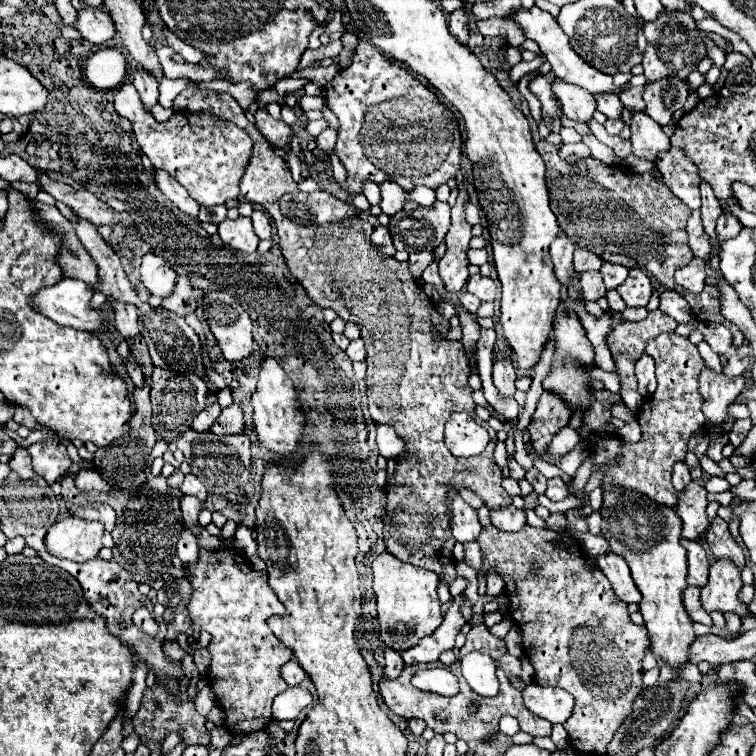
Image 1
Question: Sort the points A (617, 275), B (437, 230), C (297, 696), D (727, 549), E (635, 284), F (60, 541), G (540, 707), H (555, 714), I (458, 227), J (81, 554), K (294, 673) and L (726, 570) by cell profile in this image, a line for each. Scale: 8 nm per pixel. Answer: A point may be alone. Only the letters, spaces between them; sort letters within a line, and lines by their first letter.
A
B
C
D
E
F J
G H
I
K
L

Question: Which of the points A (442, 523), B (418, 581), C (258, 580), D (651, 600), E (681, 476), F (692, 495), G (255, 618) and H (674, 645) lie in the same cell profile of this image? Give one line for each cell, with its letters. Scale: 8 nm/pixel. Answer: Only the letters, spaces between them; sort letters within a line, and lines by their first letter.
A
B
C G
D H
E
F

